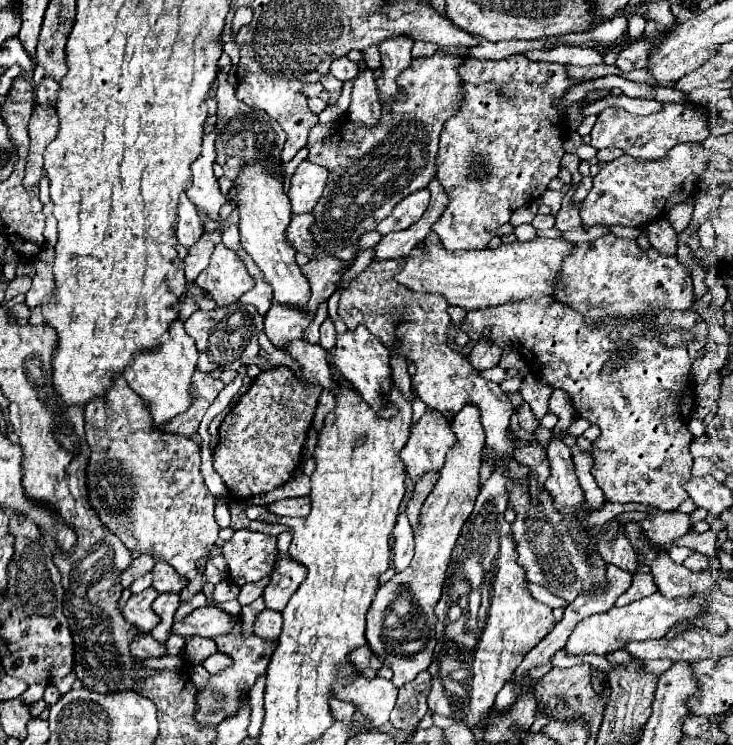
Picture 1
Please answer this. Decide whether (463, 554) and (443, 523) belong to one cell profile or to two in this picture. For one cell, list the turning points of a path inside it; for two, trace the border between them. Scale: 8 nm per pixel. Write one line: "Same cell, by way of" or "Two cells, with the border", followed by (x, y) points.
Two cells, with the border (442, 588), (452, 551), (456, 546), (456, 541), (460, 536), (464, 523), (466, 523), (468, 517), (471, 517), (476, 501)

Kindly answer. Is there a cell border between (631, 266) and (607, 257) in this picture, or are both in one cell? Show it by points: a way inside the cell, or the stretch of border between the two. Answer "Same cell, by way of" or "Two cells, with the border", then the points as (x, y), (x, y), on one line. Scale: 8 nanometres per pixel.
Same cell, by way of (620, 260)

